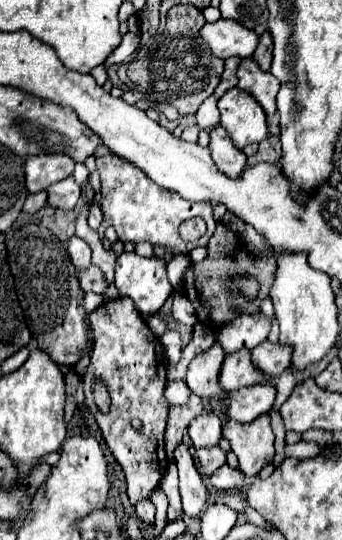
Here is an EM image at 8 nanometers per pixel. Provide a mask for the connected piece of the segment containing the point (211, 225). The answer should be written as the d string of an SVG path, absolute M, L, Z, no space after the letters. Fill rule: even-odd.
M101 156L97 158L97 172L101 176L101 208L105 214L105 220L109 226L115 228L121 242L151 242L161 248L169 248L169 252L175 254L187 254L193 244L187 244L179 238L179 224L193 216L203 216L207 220L207 234L203 236L203 244L213 236L215 232L215 218L213 218L213 206L209 202L195 202L183 200L177 192L159 188L143 170L135 168L133 164L119 160L117 156Z

